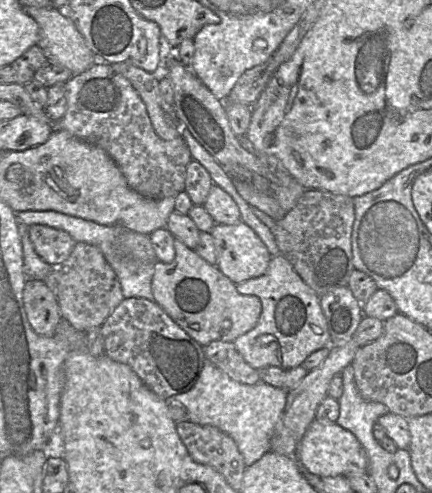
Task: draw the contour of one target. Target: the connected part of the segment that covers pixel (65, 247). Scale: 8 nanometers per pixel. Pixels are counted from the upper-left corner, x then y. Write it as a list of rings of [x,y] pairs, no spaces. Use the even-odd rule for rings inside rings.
[[[45,225],[29,226],[28,235],[36,254],[50,265],[63,263],[76,244],[68,233]]]

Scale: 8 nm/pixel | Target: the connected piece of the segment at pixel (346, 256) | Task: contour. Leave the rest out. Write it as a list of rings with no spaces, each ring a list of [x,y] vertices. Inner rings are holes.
[[[307,189],[295,206],[276,221],[272,234],[284,256],[302,280],[319,296],[348,286],[354,271],[351,236],[355,220],[353,198],[338,193]]]

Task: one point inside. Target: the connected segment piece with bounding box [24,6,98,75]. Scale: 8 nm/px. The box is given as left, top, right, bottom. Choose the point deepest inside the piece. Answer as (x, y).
(61, 42)

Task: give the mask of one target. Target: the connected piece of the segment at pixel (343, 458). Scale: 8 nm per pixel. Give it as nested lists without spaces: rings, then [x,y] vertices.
[[[314,420],[297,445],[296,455],[302,467],[317,476],[343,476],[351,473],[367,473],[368,456],[356,438],[349,430],[335,423]]]

